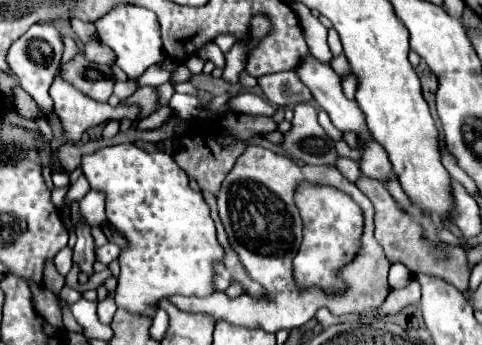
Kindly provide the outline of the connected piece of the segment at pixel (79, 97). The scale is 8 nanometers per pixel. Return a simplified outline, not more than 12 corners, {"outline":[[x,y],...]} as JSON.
{"outline":[[61,78],[49,88],[63,132],[71,142],[91,126],[124,118],[137,105],[111,108]]}

